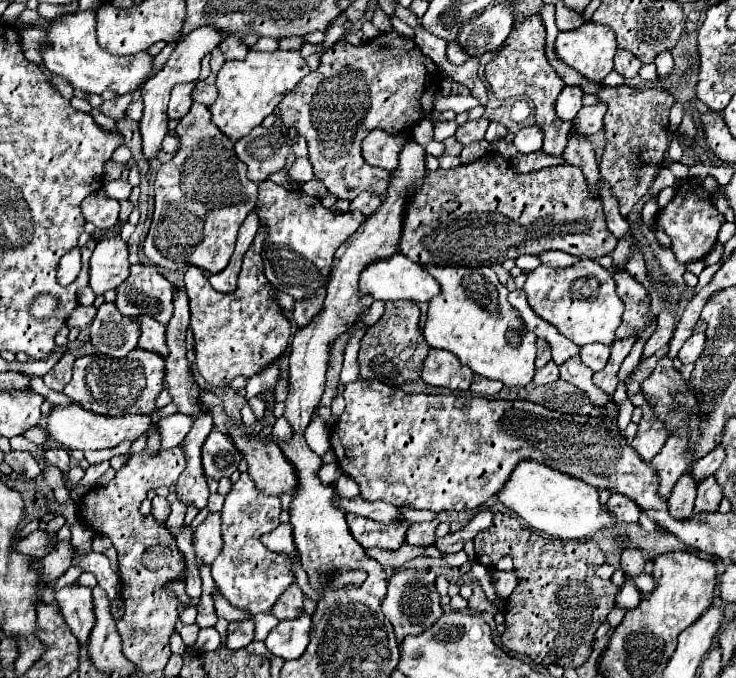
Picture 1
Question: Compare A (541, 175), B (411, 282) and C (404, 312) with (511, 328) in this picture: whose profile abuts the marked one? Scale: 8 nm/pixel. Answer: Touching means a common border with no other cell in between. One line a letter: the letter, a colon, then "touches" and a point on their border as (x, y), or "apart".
A: touches (457, 265)
B: touches (434, 279)
C: touches (425, 339)

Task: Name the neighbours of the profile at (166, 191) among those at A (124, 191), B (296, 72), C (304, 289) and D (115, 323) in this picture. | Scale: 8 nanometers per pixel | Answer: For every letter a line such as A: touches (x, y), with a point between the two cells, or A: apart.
A: apart
B: touches (218, 127)
C: touches (257, 195)
D: apart

